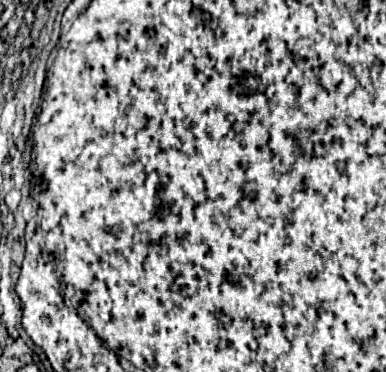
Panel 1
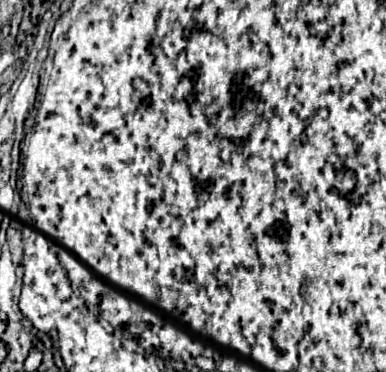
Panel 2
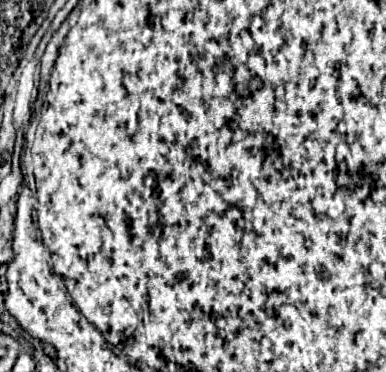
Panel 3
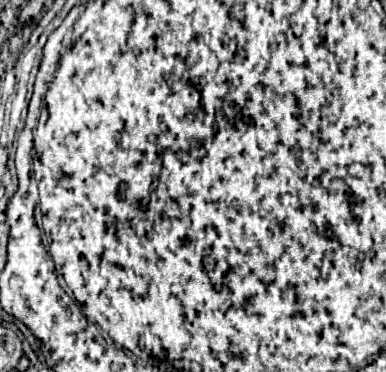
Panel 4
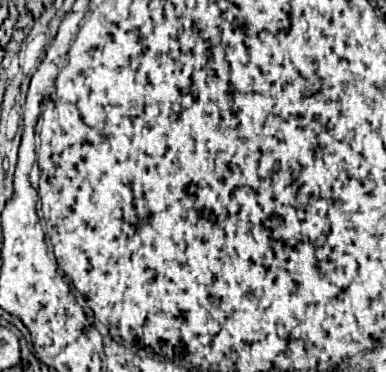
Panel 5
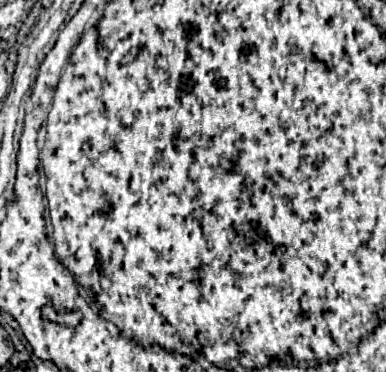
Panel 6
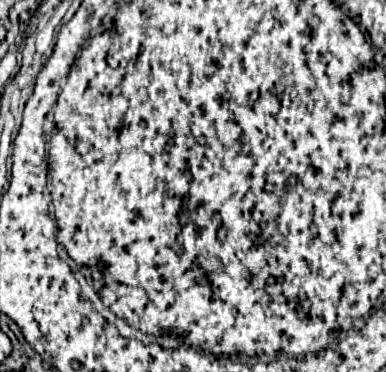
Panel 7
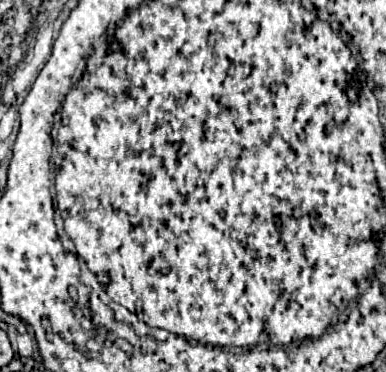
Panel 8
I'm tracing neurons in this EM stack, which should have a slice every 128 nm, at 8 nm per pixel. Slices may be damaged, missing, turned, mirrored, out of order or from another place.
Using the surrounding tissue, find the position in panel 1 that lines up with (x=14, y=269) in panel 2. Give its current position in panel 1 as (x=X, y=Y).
(x=9, y=278)

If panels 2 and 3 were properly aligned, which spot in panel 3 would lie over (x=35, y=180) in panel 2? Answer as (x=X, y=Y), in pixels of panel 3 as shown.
(x=42, y=168)

